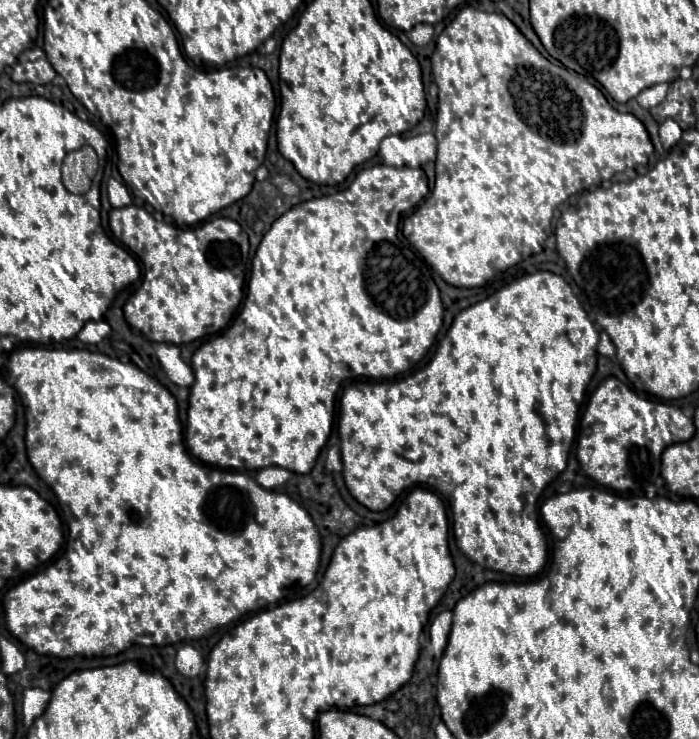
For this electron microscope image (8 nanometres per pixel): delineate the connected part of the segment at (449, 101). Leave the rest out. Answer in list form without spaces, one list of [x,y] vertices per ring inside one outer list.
[[[472,5],[462,7],[454,21],[446,25],[442,35],[436,41],[436,51],[432,55],[432,73],[434,81],[440,89],[438,93],[438,117],[436,117],[436,139],[438,139],[438,157],[436,157],[436,183],[432,195],[410,215],[404,219],[402,233],[404,237],[420,251],[420,255],[428,261],[428,265],[450,285],[454,287],[482,287],[496,275],[506,269],[518,265],[520,261],[536,255],[544,249],[546,237],[552,233],[552,217],[558,205],[562,205],[568,197],[578,193],[580,189],[596,187],[603,181],[610,180],[614,174],[638,165],[648,165],[648,157],[654,153],[654,145],[650,135],[640,119],[632,113],[616,111],[608,99],[602,95],[598,87],[572,73],[566,67],[554,65],[542,57],[536,47],[518,31],[518,27],[508,21],[502,13],[486,13]]]

